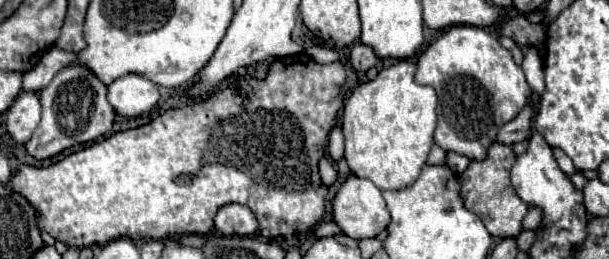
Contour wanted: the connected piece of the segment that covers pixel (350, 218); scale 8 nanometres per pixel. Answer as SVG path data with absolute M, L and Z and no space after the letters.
M350 175L346 177L346 181L342 183L340 191L336 193L336 199L334 199L334 221L340 225L340 229L360 241L360 239L370 239L370 237L376 237L378 233L382 233L386 227L388 227L388 221L390 221L390 213L384 205L384 197L382 197L382 191L368 179L362 179L362 177L356 177L356 175Z

